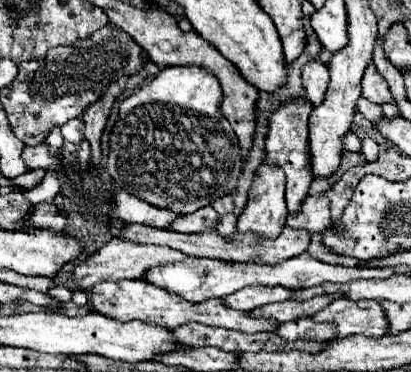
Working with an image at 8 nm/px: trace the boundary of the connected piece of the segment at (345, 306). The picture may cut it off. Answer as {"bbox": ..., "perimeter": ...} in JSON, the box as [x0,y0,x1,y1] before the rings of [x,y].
{"bbox":[314,299,388,337],"perimeter":[[[336,299],[326,309],[314,315],[314,321],[328,321],[338,327],[338,337],[350,335],[366,335],[366,337],[382,337],[386,335],[388,321],[384,317],[384,309],[380,309],[380,301],[370,299]]]}

